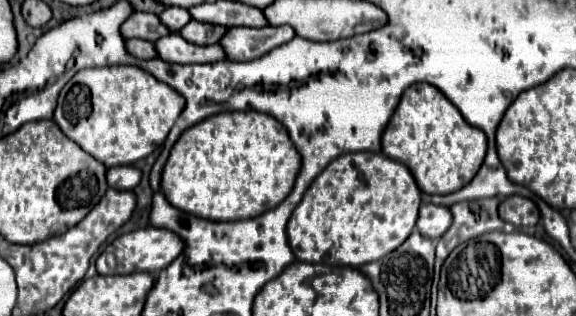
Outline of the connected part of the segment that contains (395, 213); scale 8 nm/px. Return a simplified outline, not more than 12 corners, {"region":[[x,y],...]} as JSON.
{"region":[[336,157],[288,221],[298,261],[360,267],[412,233],[420,189]]}

